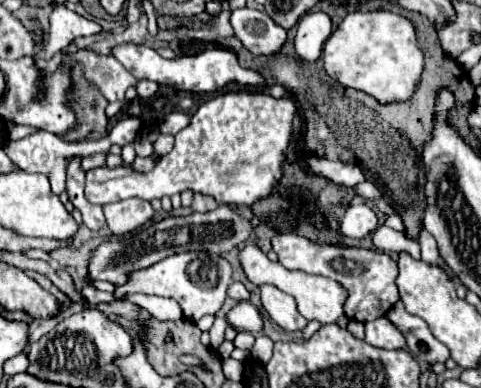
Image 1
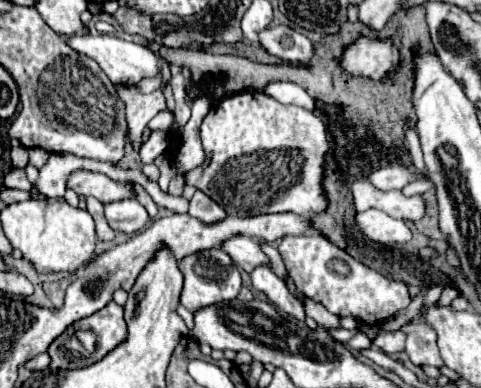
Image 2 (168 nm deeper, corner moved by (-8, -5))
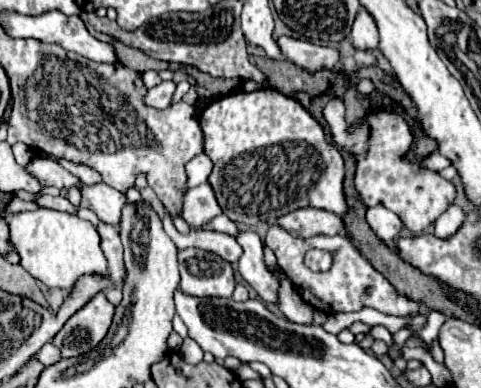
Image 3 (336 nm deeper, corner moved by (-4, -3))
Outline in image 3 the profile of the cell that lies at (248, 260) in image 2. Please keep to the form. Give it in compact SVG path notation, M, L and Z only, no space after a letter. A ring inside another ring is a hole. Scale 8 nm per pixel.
M164 218L164 230L172 238L178 250L186 248L200 248L206 252L218 254L222 260L234 264L240 258L240 244L234 236L211 230L191 230L188 234L181 234L174 227L171 218Z

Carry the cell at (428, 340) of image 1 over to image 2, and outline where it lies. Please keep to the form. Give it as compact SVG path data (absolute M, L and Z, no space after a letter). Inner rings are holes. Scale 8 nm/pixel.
M410 320L400 328L406 334L406 352L416 366L444 366L436 346L436 332L426 322Z

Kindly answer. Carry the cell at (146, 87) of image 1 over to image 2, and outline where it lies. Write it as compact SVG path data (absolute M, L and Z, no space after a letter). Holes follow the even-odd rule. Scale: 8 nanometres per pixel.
M118 86L118 96L126 106L126 122L132 138L130 142L134 146L134 152L138 154L142 148L142 132L146 124L166 108L166 98L160 90L142 94L134 86Z

